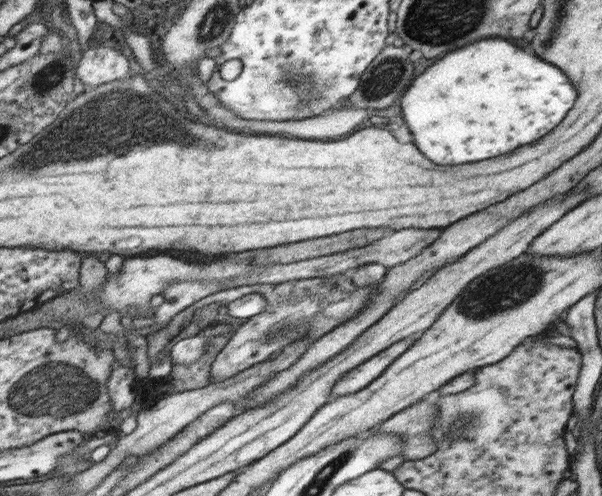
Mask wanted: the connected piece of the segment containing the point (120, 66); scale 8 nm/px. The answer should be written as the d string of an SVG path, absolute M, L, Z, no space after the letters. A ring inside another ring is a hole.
M91 43L83 48L76 72L86 88L95 88L126 78L129 60L116 46L104 48L99 43Z

